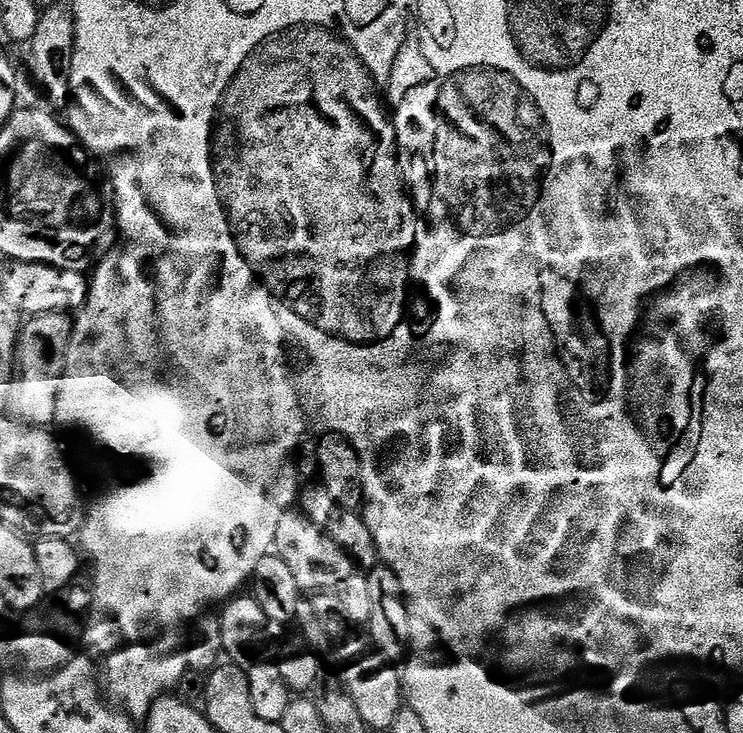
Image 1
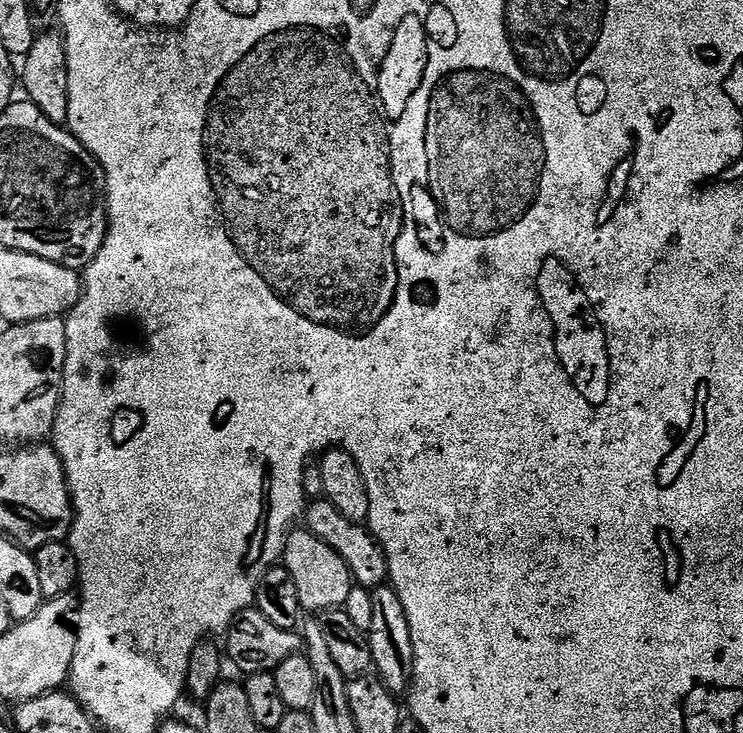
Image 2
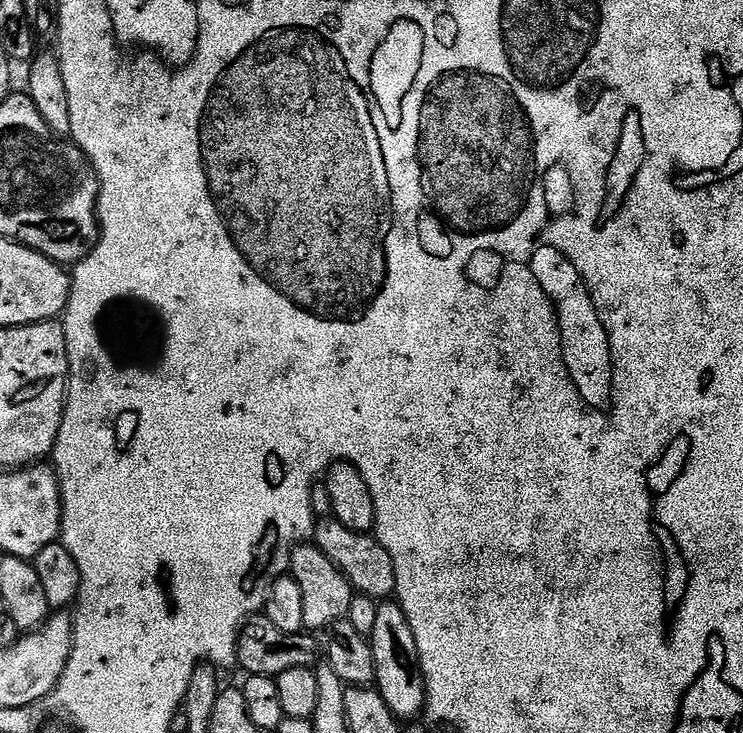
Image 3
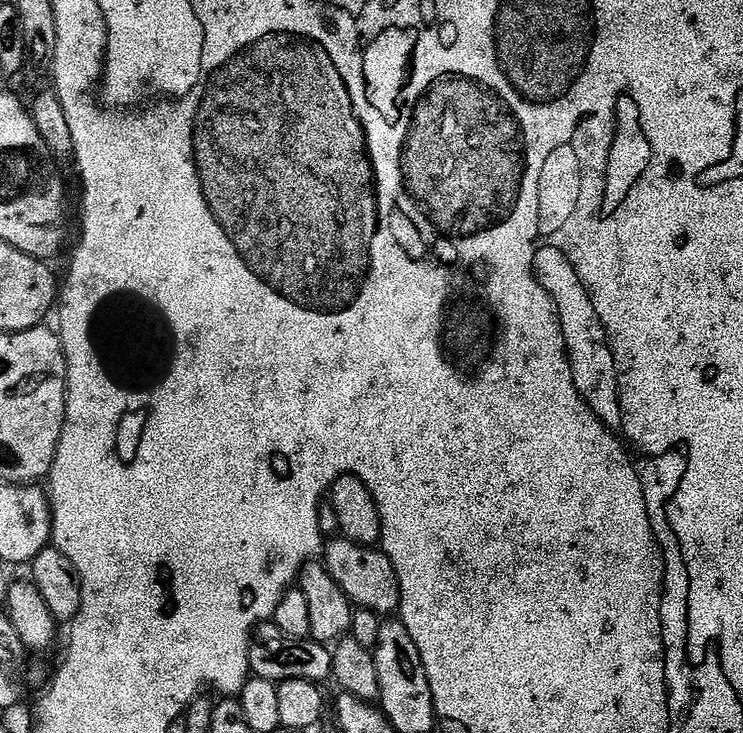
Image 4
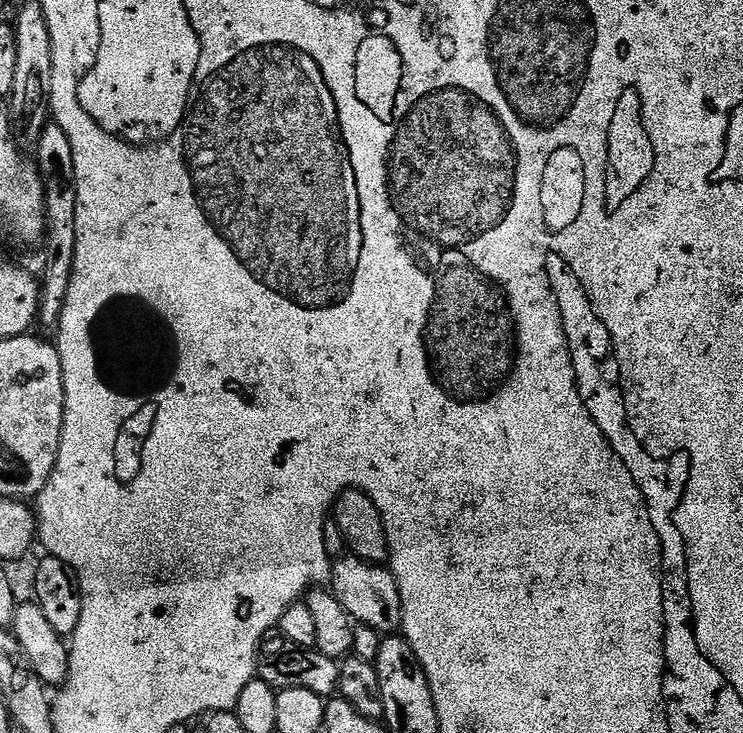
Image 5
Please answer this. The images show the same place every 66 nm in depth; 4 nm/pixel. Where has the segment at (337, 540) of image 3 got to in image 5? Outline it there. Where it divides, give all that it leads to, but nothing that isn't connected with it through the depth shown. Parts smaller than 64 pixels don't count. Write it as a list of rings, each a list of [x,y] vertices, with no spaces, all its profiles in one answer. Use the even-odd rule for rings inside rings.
[[[355,554],[339,557],[330,568],[330,591],[356,624],[366,624],[382,634],[395,633],[403,625],[402,598],[396,574],[383,563],[363,560]]]

